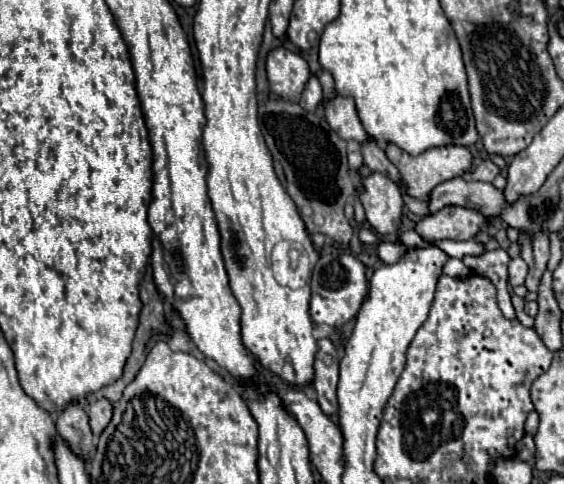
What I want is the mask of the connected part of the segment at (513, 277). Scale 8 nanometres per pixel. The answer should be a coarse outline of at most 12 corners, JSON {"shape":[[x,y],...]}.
{"shape":[[523,258],[509,262],[509,284],[521,286],[527,276]]}

